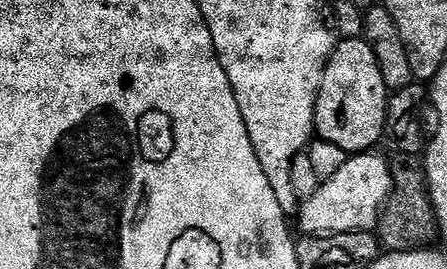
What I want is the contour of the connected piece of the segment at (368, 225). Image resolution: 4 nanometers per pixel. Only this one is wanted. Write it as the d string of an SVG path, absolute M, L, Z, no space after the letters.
M368 152L366 154L357 154L348 157L345 168L341 168L341 172L337 172L337 176L333 176L328 182L320 182L317 192L313 192L313 196L302 199L301 205L297 211L297 219L299 218L299 226L303 229L302 233L307 236L326 236L329 234L355 234L358 230L368 232L374 231L379 224L379 216L383 213L387 205L387 197L391 195L393 183L391 181L391 166L383 158L378 158L378 153Z

